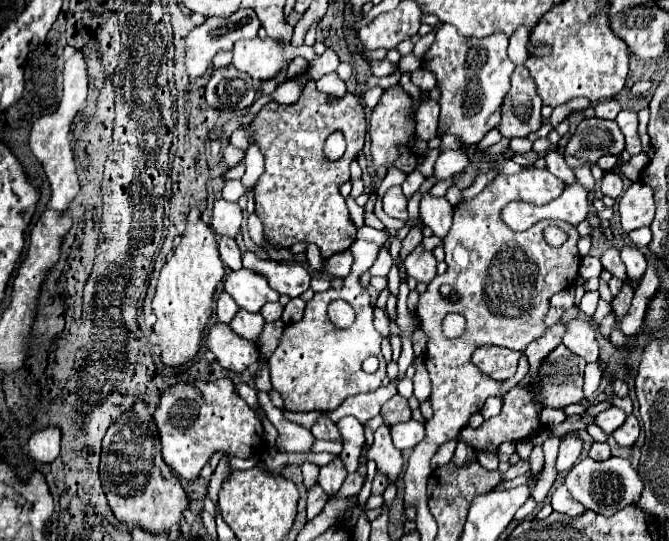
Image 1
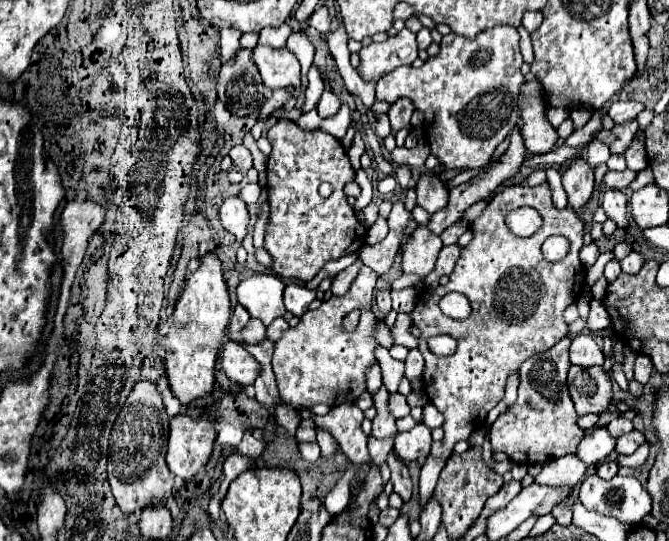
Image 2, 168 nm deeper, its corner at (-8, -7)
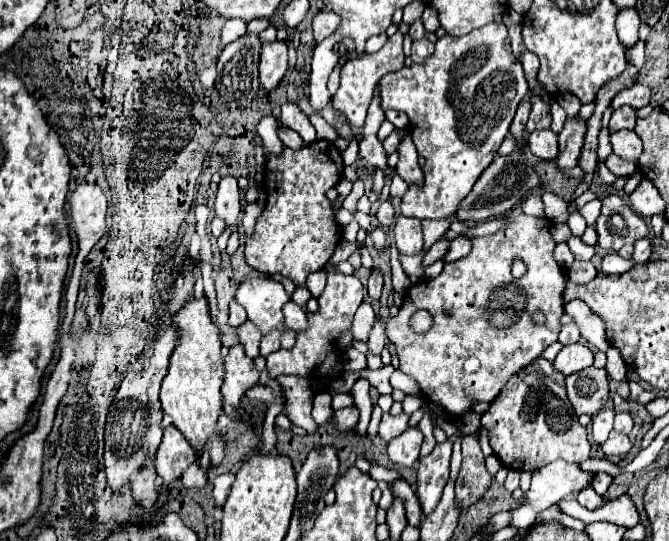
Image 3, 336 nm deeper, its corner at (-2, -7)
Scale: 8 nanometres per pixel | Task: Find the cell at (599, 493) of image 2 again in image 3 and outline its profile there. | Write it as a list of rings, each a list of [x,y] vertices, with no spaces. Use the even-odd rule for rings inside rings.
[[[585,487],[585,489],[579,493],[577,501],[579,501],[583,507],[591,509],[591,511],[597,509],[597,507],[603,507],[605,503],[609,503],[609,499],[607,499],[605,495],[599,495],[593,487]]]

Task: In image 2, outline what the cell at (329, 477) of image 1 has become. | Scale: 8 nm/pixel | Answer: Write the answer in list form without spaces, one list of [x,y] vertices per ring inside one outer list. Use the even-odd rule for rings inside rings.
[[[315,427],[315,429],[317,429],[317,443],[321,447],[321,455],[331,457],[337,451],[337,441],[329,435],[329,431],[319,429],[319,427]]]

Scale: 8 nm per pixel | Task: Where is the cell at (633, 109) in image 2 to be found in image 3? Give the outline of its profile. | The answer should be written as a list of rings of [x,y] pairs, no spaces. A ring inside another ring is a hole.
[[[635,83],[631,89],[621,91],[621,93],[613,99],[611,109],[615,111],[615,109],[619,109],[619,107],[623,107],[623,105],[629,105],[629,107],[639,109],[639,107],[645,107],[645,105],[649,103],[649,97],[651,97],[651,89],[649,89],[647,85],[643,85],[643,83]]]

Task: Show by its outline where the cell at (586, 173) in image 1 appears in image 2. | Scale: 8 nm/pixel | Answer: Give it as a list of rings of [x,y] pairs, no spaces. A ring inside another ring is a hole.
[[[593,141],[593,143],[587,145],[587,161],[589,161],[591,167],[595,167],[599,163],[605,163],[609,157],[611,157],[611,151],[609,151],[609,147],[605,143]]]

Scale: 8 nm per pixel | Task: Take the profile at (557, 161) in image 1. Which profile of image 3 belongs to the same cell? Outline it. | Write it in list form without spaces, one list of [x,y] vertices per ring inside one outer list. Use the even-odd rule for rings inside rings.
[[[543,193],[543,203],[545,203],[545,215],[549,221],[559,223],[559,221],[567,221],[569,211],[567,211],[567,203],[557,197],[555,193]]]

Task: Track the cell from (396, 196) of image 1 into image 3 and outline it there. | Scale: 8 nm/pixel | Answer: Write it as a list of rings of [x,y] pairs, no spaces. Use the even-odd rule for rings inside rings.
[[[383,201],[383,203],[381,203],[381,207],[379,207],[379,211],[377,211],[377,221],[379,221],[379,225],[381,225],[383,229],[389,229],[389,227],[393,225],[393,221],[395,221],[395,211],[393,211],[393,205],[391,205],[389,201]]]

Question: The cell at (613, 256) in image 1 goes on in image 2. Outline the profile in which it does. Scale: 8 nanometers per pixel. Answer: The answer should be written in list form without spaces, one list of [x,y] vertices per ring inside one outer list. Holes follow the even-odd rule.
[[[633,251],[633,253],[629,253],[629,255],[621,261],[621,269],[623,269],[625,273],[629,273],[629,275],[635,275],[635,273],[641,271],[643,263],[645,263],[645,257],[643,257],[641,253]]]

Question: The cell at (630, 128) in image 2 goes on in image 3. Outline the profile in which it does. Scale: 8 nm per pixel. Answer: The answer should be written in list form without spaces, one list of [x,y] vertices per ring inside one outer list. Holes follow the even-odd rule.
[[[621,107],[621,109],[613,111],[609,133],[617,133],[621,129],[633,129],[635,119],[637,119],[637,115],[635,115],[635,109],[631,109],[631,107]]]

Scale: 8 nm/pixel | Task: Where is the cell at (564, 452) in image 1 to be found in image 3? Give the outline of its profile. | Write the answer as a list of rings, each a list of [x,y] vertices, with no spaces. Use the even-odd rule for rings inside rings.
[[[603,409],[603,411],[599,411],[595,417],[593,417],[593,421],[591,421],[591,433],[593,433],[593,441],[597,443],[597,445],[601,445],[601,443],[605,443],[607,441],[607,437],[609,437],[609,433],[611,433],[611,429],[613,429],[613,409]]]

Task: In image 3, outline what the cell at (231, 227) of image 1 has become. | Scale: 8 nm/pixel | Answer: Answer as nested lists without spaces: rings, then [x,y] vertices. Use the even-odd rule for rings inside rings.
[[[225,177],[219,181],[219,191],[217,191],[217,199],[215,199],[215,213],[231,229],[227,249],[237,251],[237,247],[239,247],[237,221],[239,221],[239,213],[241,213],[241,193],[239,193],[237,181],[233,177]]]

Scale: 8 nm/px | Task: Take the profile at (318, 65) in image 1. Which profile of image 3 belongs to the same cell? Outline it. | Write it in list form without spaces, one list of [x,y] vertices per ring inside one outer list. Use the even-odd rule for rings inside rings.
[[[314,113],[309,117],[311,124],[315,127],[317,133],[317,139],[325,139],[327,141],[333,142],[338,134],[335,129],[330,126],[319,113]]]

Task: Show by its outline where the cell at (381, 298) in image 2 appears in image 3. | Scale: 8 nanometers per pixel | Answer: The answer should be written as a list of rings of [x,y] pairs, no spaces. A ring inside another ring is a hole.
[[[373,271],[369,277],[369,285],[367,285],[367,293],[371,299],[379,299],[381,297],[381,289],[383,289],[383,275],[379,271]]]

